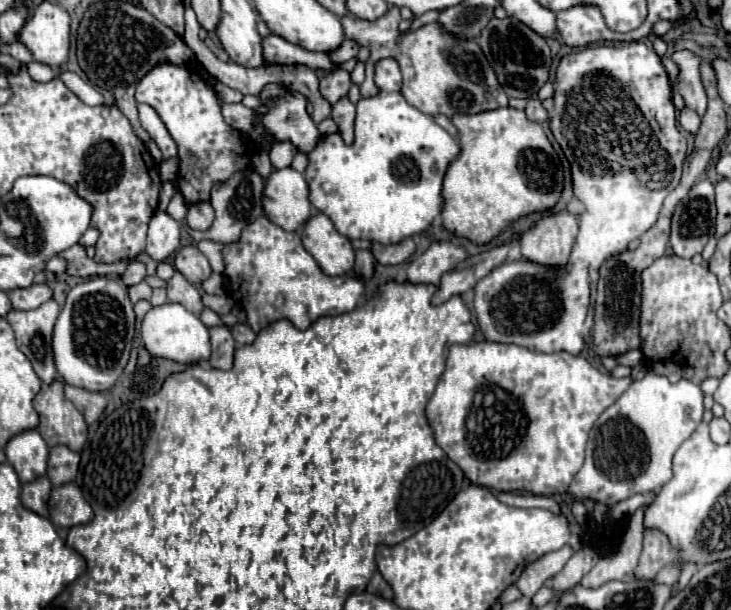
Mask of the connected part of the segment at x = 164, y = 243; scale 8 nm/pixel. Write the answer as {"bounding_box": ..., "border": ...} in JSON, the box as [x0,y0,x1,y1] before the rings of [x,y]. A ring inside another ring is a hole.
{"bounding_box":[149,212,179,262],"border":[[[157,212],[149,222],[149,256],[157,262],[165,262],[179,250],[179,222],[175,222],[167,212]]]}

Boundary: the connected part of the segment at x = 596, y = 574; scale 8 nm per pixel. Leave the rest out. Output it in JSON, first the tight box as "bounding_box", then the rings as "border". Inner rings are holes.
{"bounding_box":[581,508,643,588],"border":[[[639,508],[623,528],[619,552],[609,560],[599,560],[593,566],[593,570],[581,580],[581,584],[586,588],[595,588],[609,580],[623,580],[623,582],[637,580],[635,570],[639,564],[641,550],[643,550],[643,508]]]}

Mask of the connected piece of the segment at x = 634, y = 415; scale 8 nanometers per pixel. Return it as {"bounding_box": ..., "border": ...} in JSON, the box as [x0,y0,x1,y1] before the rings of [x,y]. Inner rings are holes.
{"bounding_box":[567,372,703,506],"border":[[[647,372],[645,378],[631,382],[631,386],[599,416],[599,420],[591,428],[587,440],[585,464],[569,484],[567,488],[569,496],[609,506],[627,500],[635,494],[657,492],[659,486],[663,486],[663,482],[673,478],[673,466],[671,466],[673,454],[699,426],[701,416],[703,416],[703,392],[697,384],[687,380],[671,384],[665,376]]]}

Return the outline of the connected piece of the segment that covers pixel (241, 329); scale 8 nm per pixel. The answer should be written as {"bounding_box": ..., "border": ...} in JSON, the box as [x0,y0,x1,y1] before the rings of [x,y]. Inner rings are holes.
{"bounding_box":[231,324,255,346],"border":[[[235,324],[231,328],[231,334],[233,334],[237,346],[245,346],[245,344],[251,344],[255,340],[255,332],[247,324]]]}

